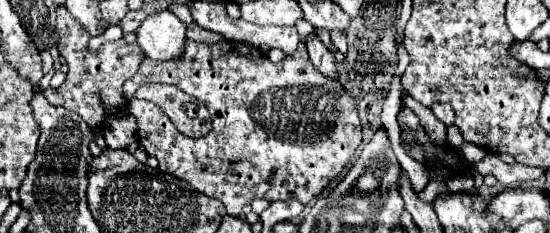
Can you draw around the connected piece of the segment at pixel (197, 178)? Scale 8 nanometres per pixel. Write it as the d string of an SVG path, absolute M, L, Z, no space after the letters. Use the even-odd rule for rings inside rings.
M188 40L186 50L184 50L184 54L182 54L178 60L156 62L156 60L144 58L142 64L140 64L140 70L138 70L136 76L132 76L130 80L136 82L136 88L132 90L132 94L126 94L126 98L130 100L130 102L128 102L128 106L130 106L128 110L130 110L130 114L134 114L134 118L136 118L138 136L140 136L138 140L140 140L142 148L148 152L148 156L154 156L154 158L158 160L158 170L160 170L160 172L168 172L168 174L172 174L172 176L176 176L176 178L180 178L180 180L186 180L186 182L192 184L198 192L202 192L202 194L206 194L206 196L210 196L210 198L220 200L220 202L226 206L226 212L228 212L230 216L238 216L238 214L242 212L242 208L244 208L246 204L250 204L254 198L264 198L264 200L270 200L270 202L274 202L274 200L298 200L298 202L302 202L302 204L308 204L310 200L314 200L316 196L320 196L320 194L328 188L330 180L336 178L336 176L348 166L352 154L356 152L356 148L358 148L360 142L362 142L362 122L360 122L360 118L358 118L356 100L350 96L350 92L342 86L342 82L340 82L338 78L332 80L330 76L324 76L322 72L316 72L316 68L314 68L312 62L310 62L306 44L300 44L300 46L296 48L296 52L290 54L290 56L286 56L282 62L272 64L272 62L268 60L266 54L262 54L258 48L252 48L252 46L248 46L248 44L236 44L236 42L224 40L224 42L218 42L218 44L214 44L214 46L206 46L206 44L196 44L196 42ZM146 82L172 84L172 86L176 86L176 88L180 88L180 90L184 90L184 92L194 94L194 98L200 100L200 102L208 108L208 112L212 114L214 128L212 128L204 138L188 138L188 136L180 134L180 132L176 130L176 126L172 124L172 120L170 120L156 104L144 102L144 100L136 100L136 98L134 98L134 92L136 92L142 84L146 84Z

